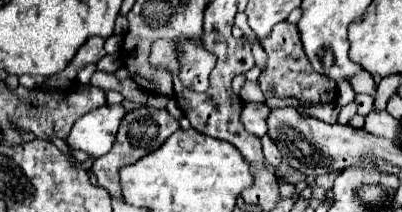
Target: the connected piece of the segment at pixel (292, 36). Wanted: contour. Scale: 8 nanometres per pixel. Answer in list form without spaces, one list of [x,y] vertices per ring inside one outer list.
[[[280,22],[278,26],[274,26],[274,30],[268,38],[260,40],[260,44],[262,44],[264,52],[268,54],[268,62],[258,78],[258,84],[264,92],[264,96],[296,98],[302,104],[332,104],[332,102],[336,102],[338,90],[336,90],[334,82],[330,82],[330,78],[314,72],[314,68],[310,66],[310,62],[302,50],[300,34],[294,24]]]

